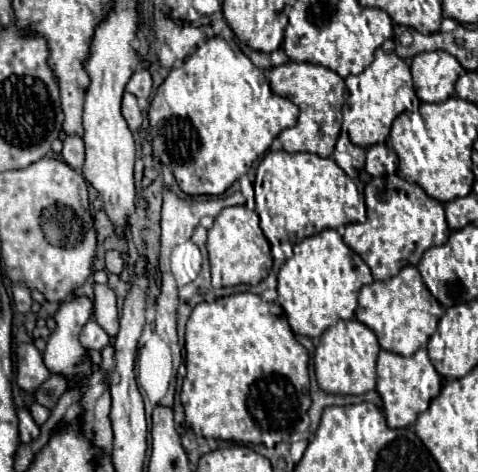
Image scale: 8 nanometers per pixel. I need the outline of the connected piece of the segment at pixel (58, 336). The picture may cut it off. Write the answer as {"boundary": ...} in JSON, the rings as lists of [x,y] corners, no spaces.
{"boundary":[[[80,295],[80,297],[74,297],[70,301],[64,301],[56,315],[54,315],[54,321],[56,321],[56,331],[50,335],[48,339],[48,345],[46,345],[46,351],[44,351],[44,363],[48,367],[48,371],[52,373],[64,373],[68,377],[76,377],[76,375],[90,375],[90,363],[86,359],[86,349],[78,343],[78,335],[80,335],[80,329],[82,325],[86,325],[86,321],[92,317],[92,309],[94,309],[94,303],[90,297],[86,295]]]}

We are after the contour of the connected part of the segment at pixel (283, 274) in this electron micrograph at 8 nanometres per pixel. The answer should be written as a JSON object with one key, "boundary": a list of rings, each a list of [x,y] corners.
{"boundary":[[[324,229],[314,237],[294,245],[294,257],[288,259],[278,273],[278,303],[294,333],[310,339],[320,337],[340,319],[352,319],[362,285],[372,283],[368,265],[342,241],[334,229]]]}

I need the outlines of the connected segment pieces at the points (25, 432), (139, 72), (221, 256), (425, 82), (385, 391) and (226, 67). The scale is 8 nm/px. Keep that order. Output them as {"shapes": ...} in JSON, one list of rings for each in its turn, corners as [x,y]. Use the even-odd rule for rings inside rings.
{"shapes":[[[[18,409],[18,419],[20,419],[20,439],[22,443],[30,443],[40,435],[40,427],[34,423],[32,415],[28,409]]],[[[144,67],[136,69],[134,75],[130,77],[128,85],[126,85],[126,91],[132,93],[132,95],[136,95],[136,97],[148,99],[150,93],[152,93],[152,77],[150,77],[148,69],[144,69]]],[[[246,205],[226,207],[220,211],[212,229],[208,230],[208,255],[214,287],[232,287],[240,283],[258,285],[272,269],[271,245],[259,226],[258,213]]],[[[430,51],[416,55],[410,69],[418,99],[426,103],[440,103],[454,95],[454,83],[462,65],[446,51]]],[[[418,349],[412,357],[402,357],[390,351],[380,351],[376,362],[377,384],[376,391],[384,401],[386,421],[392,429],[412,425],[416,417],[428,409],[430,401],[442,389],[442,377],[434,369],[426,349]]],[[[212,37],[200,43],[180,69],[170,71],[150,103],[148,117],[152,125],[154,155],[162,165],[172,169],[182,191],[188,195],[220,195],[268,151],[280,131],[296,125],[298,107],[290,99],[276,95],[270,89],[264,71],[252,65],[244,53],[234,53],[222,37]]]]}

